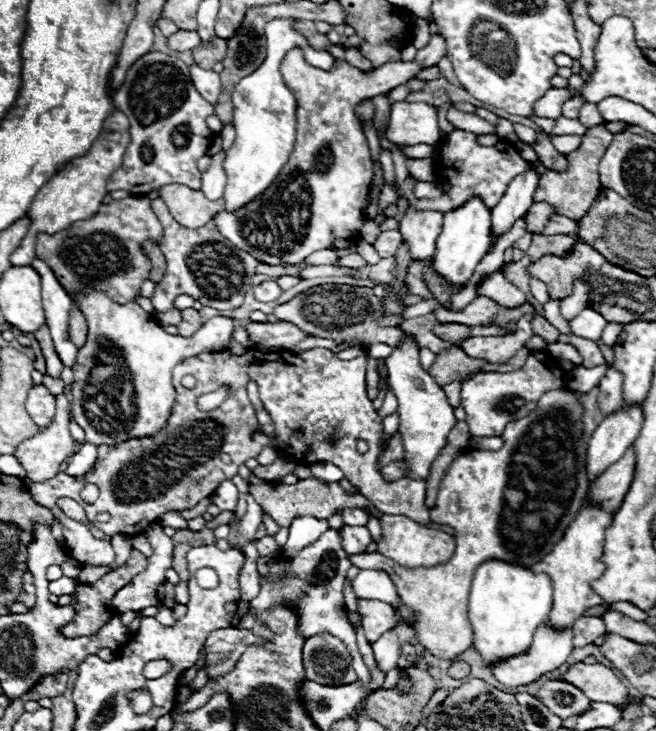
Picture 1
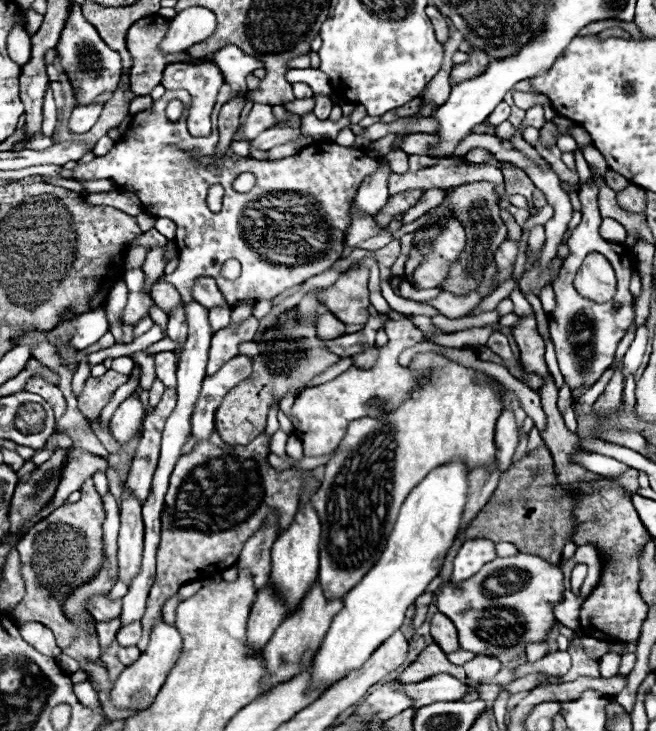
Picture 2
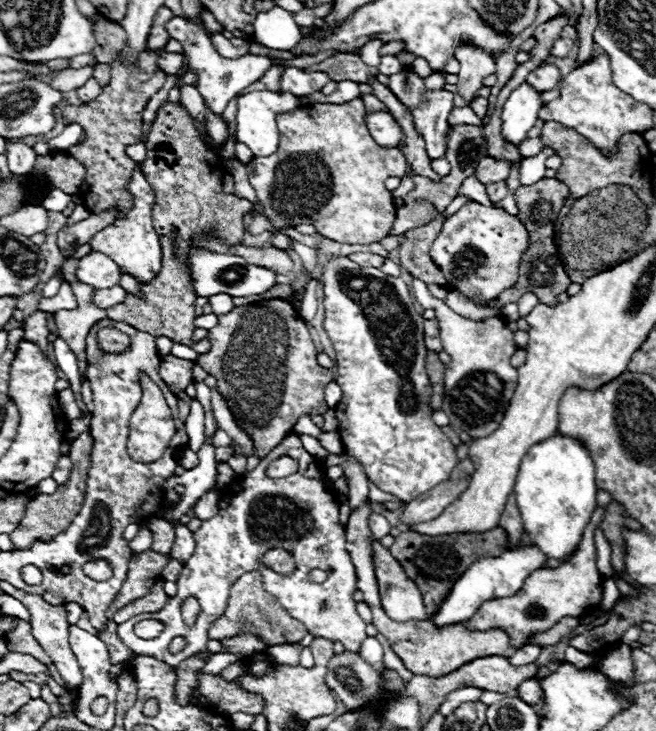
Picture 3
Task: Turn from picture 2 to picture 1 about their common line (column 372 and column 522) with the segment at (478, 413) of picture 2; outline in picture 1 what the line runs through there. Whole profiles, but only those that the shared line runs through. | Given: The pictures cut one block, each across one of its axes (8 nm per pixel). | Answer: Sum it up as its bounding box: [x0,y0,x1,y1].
[350,390,588,658]

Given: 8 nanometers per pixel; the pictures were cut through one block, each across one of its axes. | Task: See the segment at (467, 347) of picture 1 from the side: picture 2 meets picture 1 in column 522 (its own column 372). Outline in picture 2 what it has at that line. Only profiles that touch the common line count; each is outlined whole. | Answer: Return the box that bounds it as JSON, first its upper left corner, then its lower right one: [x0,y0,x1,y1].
[324,314,384,358]

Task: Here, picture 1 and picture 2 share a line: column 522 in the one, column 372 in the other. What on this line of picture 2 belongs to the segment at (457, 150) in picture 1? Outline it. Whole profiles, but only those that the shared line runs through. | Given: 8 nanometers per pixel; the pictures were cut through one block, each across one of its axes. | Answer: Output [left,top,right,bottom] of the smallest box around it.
[74,84,378,308]

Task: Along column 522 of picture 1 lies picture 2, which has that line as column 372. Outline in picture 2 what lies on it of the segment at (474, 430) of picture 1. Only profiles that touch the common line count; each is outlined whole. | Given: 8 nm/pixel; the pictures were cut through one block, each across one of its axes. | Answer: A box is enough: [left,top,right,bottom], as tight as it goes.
[292,318,424,456]

